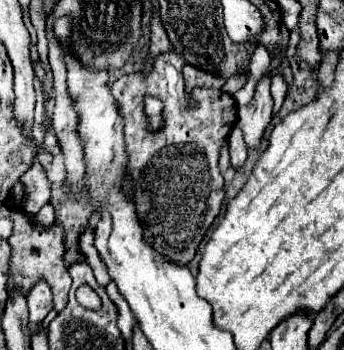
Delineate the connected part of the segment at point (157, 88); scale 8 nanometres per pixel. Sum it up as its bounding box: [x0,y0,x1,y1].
[111,51,237,265]

